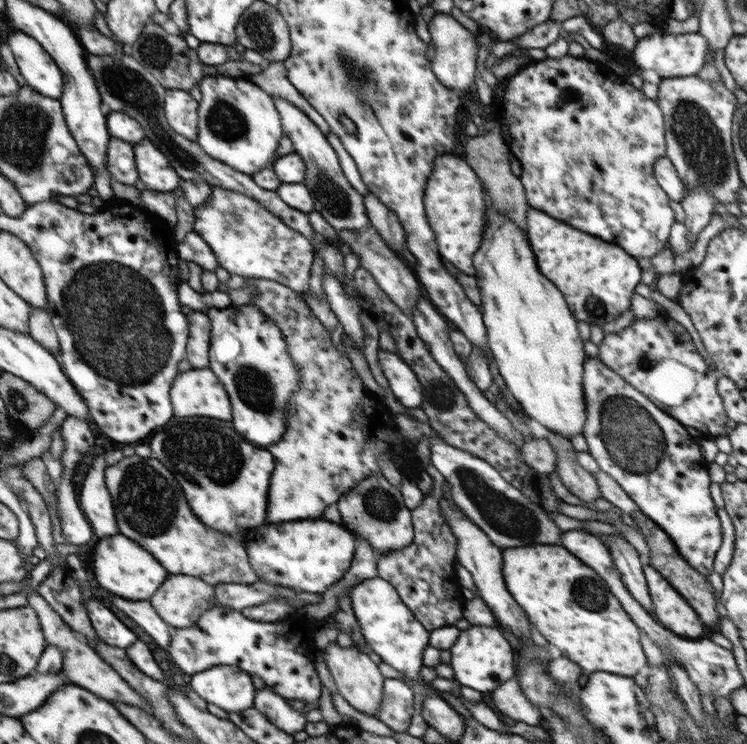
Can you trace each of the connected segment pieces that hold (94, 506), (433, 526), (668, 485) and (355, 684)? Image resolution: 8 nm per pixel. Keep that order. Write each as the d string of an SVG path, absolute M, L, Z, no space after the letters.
M101 454L94 459L86 479L82 482L80 497L78 497L80 510L100 539L120 533L114 504L104 482L107 467L104 458L105 455Z
M439 486L426 494L420 507L411 512L414 538L410 547L380 555L377 562L379 576L398 591L402 602L428 632L454 625L462 619L468 601L456 577L457 538L440 514L438 502L441 498Z
M587 356L584 359L583 391L586 422L581 433L588 443L589 453L599 468L614 478L628 497L638 504L638 509L666 532L686 563L707 579L712 574L714 558L722 545L723 536L717 507L710 494L709 463L702 457L696 438L673 416L666 414L622 376L608 368L599 357Z
M335 641L330 643L322 652L327 668L334 677L338 692L344 697L344 700L356 708L358 712L377 717L383 699L383 682L385 679L378 669L378 665L354 645L352 647L340 647Z

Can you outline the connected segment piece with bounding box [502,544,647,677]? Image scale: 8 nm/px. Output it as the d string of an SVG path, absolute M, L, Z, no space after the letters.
M524 546L502 552L502 572L508 592L522 606L534 628L586 672L611 672L634 677L647 666L640 631L621 602L593 568L586 567L562 546Z

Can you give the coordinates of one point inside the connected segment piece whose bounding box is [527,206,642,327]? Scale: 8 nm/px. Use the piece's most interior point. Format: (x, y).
(597, 279)

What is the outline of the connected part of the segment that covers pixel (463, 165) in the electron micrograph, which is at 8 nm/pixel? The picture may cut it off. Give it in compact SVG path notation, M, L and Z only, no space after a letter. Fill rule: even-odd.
M464 156L437 158L438 160L434 160L434 170L430 173L424 192L426 216L436 234L436 242L442 258L454 264L456 268L460 268L464 274L474 276L472 256L480 248L482 228L486 224L485 212L488 208L486 190L477 173L467 162L464 162Z

